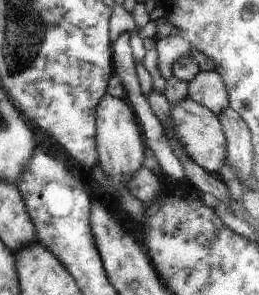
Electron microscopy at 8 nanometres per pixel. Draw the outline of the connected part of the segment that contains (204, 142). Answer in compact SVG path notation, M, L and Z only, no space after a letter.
M187 97L186 99L182 99L178 105L172 106L170 119L172 119L172 123L175 123L175 136L178 138L178 141L182 143L187 154L202 167L202 169L216 174L216 171L224 165L224 159L226 159L227 137L224 137L225 133L222 133L223 125L220 125L221 121L216 119L214 112Z

